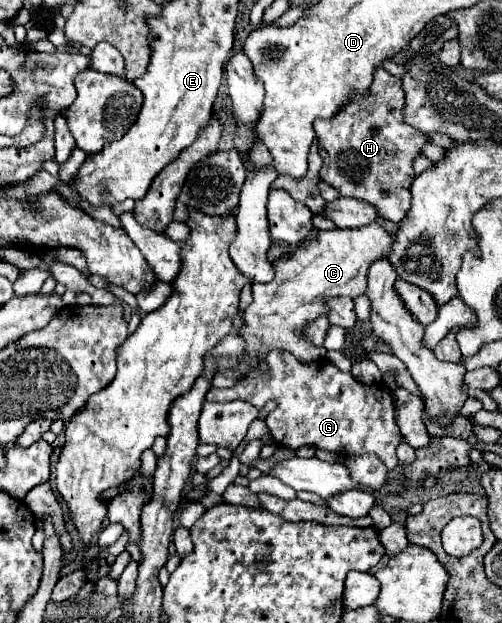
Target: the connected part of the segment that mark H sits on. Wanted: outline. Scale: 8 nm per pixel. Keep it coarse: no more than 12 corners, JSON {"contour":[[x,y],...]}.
{"contour":[[402,80],[314,122],[320,178],[400,222],[428,136]]}

